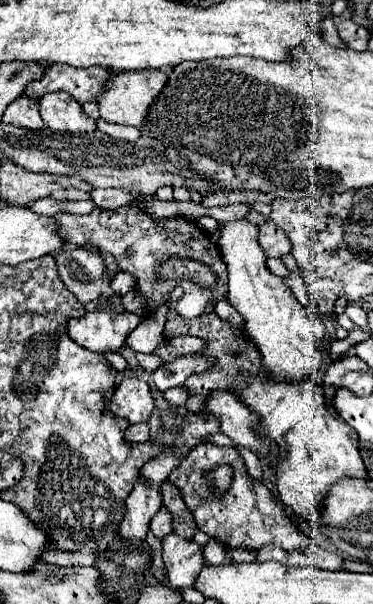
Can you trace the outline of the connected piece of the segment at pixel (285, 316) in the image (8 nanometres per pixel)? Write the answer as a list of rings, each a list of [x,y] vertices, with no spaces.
[[[240,218],[220,224],[220,254],[228,266],[230,292],[228,302],[244,316],[246,334],[262,352],[262,368],[278,380],[304,380],[322,368],[322,348],[300,336],[308,310],[296,300],[284,278],[272,274],[266,266],[266,254],[258,242],[258,226]]]

